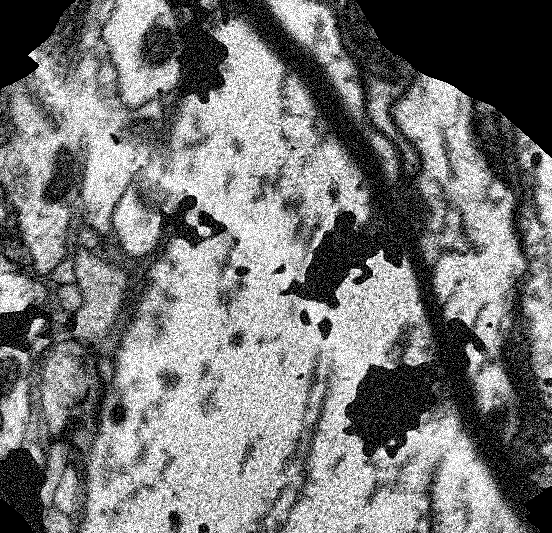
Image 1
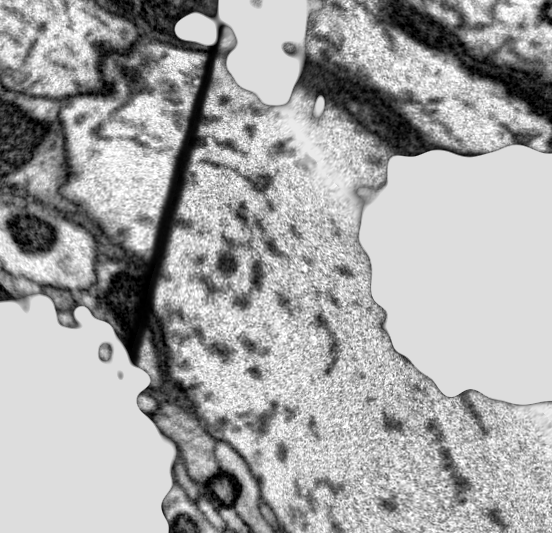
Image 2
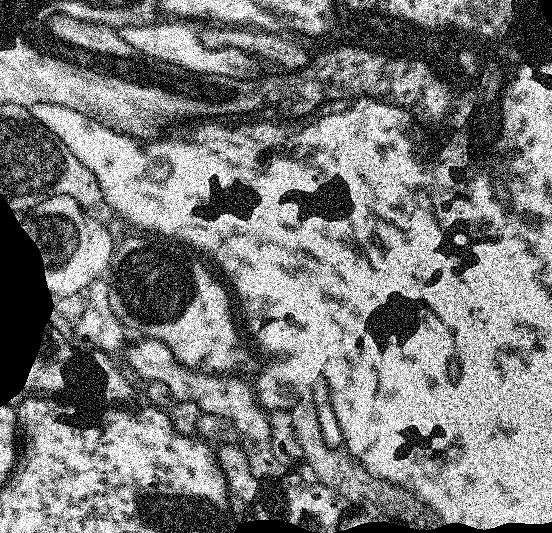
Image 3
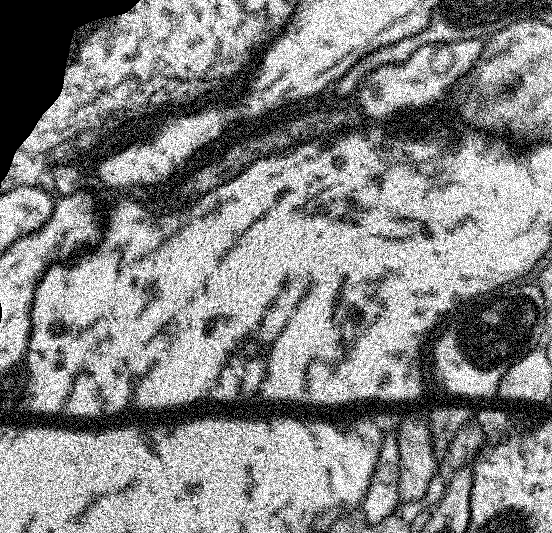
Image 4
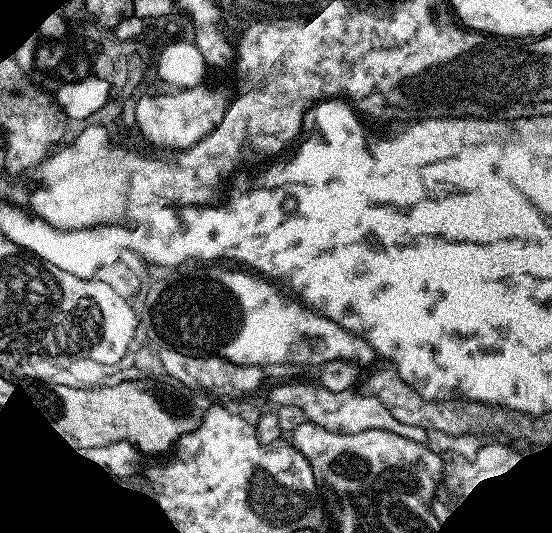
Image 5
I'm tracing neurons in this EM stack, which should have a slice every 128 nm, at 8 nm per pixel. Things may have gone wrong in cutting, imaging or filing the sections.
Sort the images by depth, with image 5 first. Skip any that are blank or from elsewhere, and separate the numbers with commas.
5, 3, 4, 2, 1

